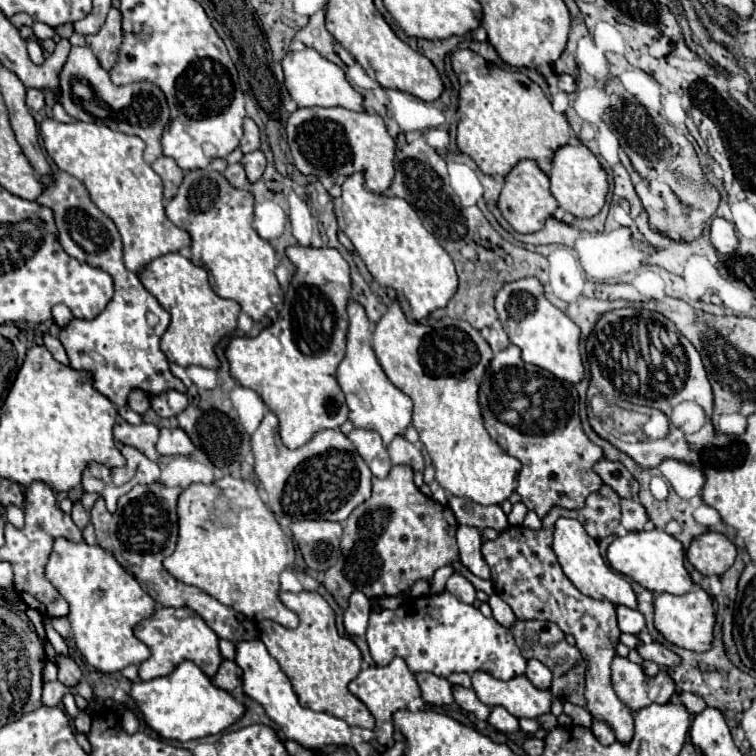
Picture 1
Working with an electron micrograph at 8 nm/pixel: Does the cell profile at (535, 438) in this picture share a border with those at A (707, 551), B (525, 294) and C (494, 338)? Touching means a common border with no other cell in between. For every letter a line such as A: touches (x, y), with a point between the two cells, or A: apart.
A: apart
B: touches (540, 367)
C: touches (502, 349)

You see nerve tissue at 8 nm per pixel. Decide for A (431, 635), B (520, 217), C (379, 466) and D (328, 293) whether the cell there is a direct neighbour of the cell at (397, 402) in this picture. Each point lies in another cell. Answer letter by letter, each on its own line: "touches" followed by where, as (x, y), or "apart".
A: apart
B: apart
C: touches (376, 433)
D: touches (342, 359)

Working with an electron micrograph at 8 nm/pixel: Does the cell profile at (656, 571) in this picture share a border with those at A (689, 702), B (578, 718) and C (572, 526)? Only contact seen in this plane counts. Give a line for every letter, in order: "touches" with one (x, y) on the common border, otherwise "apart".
A: apart
B: apart
C: touches (616, 570)

